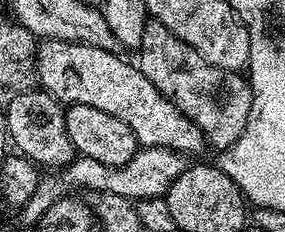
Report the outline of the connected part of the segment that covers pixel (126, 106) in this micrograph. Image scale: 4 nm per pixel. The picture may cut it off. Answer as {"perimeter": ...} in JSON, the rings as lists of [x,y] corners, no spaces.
{"perimeter":[[[43,40],[35,50],[35,74],[42,91],[54,96],[64,105],[80,104],[94,106],[121,118],[129,130],[133,130],[136,145],[144,148],[165,147],[180,152],[184,157],[195,158],[202,148],[208,147],[203,131],[198,128],[134,63],[119,57],[118,51],[101,50],[97,46],[65,42],[64,40]]]}

